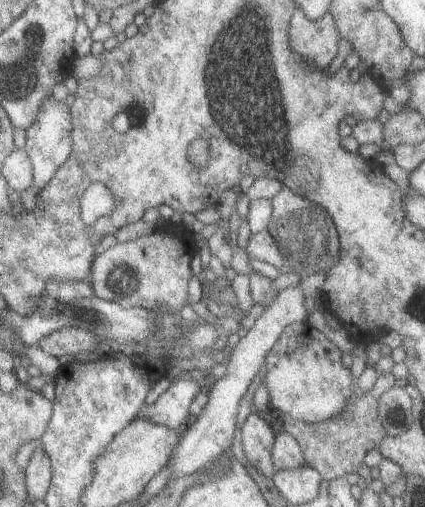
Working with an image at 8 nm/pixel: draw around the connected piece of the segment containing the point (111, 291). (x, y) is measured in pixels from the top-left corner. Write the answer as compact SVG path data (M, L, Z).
M173 224L171 227L161 227L160 231L155 230L150 234L136 237L135 239L126 242L117 242L116 245L110 246L106 251L103 251L103 253L95 254L95 257L91 262L91 267L89 268L88 274L85 276L85 279L83 281L87 282L90 285L90 288L93 290L94 295L99 299L118 303L121 307L124 308L130 308L133 306L138 308L145 308L146 310L162 308L168 314L174 314L175 316L178 316L181 307L187 303L187 281L189 281L189 278L192 276L189 263L191 263L191 258L195 253L197 253L197 250L198 247L196 245L195 235L185 225Z

